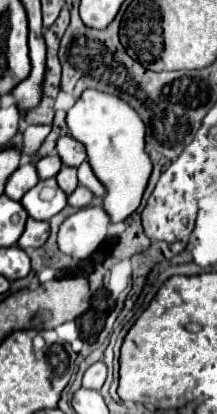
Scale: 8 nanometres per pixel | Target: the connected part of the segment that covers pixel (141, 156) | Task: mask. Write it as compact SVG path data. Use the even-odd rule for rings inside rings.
M96 89L82 93L76 105L68 111L66 121L70 135L86 147L88 163L94 169L94 175L106 187L104 211L112 223L124 221L138 209L152 173L150 157L144 151L144 121L138 113L134 113L134 109L130 109L130 105L124 105L124 101L118 101L118 97L110 97L108 93L98 93Z

